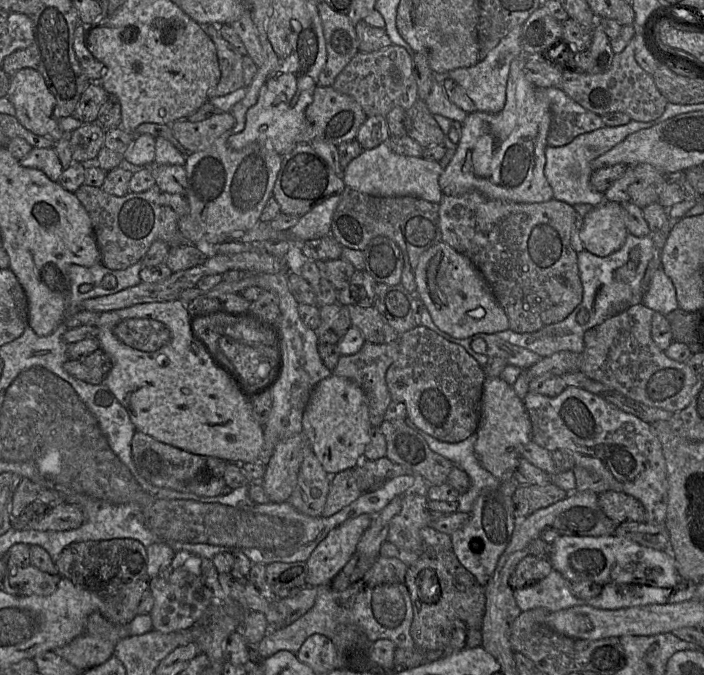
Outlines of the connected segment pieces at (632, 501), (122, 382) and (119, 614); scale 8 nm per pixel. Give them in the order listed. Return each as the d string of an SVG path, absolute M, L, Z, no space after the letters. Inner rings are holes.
M610 489L599 494L598 503L605 515L617 525L623 522L645 522L645 507L629 494Z
M181 300L140 303L100 313L96 338L99 348L110 356L113 364L103 383L125 408L136 431L192 454L212 456L236 464L257 461L262 456L264 427L253 417L252 401L242 397L192 337L189 328L191 317Z
M116 538L111 540L74 542L64 548L55 561L58 574L73 583L97 593L108 605L107 620L115 625L127 625L137 615L143 593L149 589L147 574L148 555L146 547L138 540Z

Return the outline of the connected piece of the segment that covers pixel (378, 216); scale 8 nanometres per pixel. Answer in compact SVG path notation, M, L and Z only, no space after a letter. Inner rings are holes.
M346 187L332 217L331 235L342 247L360 251L377 236L393 240L399 246L404 260L400 284L411 294L416 294L415 270L419 257L442 241L439 204L414 196L372 196Z

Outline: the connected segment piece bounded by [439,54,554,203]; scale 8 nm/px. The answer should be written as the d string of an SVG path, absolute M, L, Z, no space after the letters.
M522 54L511 62L503 110L495 114L475 111L469 113L461 123L461 138L456 152L439 177L440 189L445 196L478 191L491 199L516 203L540 203L554 198L553 190L544 175L551 111L547 100L525 76L526 57Z

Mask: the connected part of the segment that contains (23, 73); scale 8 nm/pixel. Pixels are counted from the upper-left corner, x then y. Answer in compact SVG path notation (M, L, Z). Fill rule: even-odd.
M24 68L11 76L7 97L15 108L15 117L27 130L55 142L64 136L54 116L55 97L37 70Z

